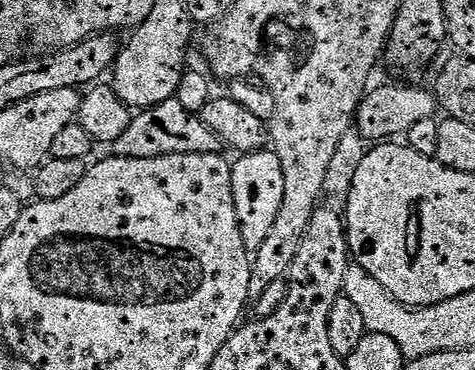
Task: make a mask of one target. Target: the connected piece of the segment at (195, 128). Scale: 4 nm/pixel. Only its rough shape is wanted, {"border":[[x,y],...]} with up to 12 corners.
{"border":[[179,98],[136,111],[112,156],[220,154]]}

